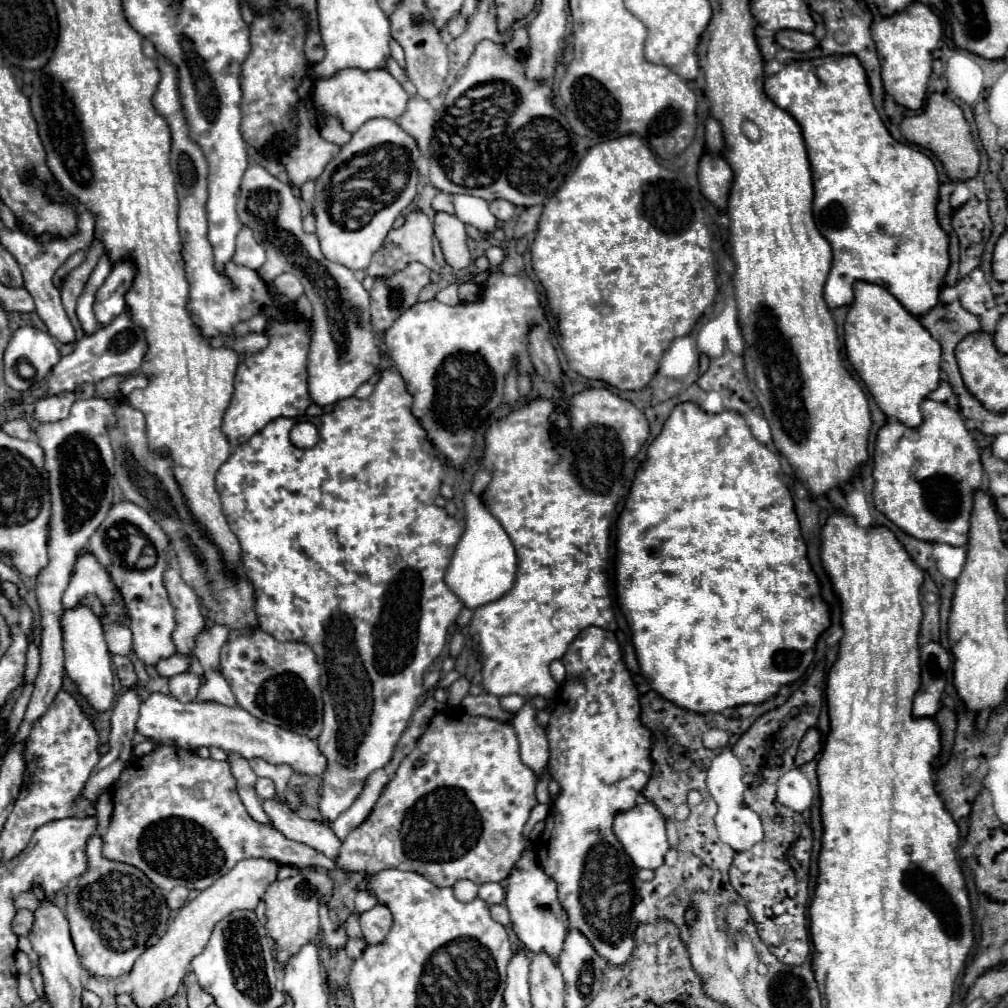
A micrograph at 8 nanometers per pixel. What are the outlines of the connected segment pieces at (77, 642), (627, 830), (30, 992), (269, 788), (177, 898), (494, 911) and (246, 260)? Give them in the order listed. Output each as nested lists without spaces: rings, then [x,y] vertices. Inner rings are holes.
[[[78,602],[72,608],[66,608],[62,614],[62,638],[64,638],[64,668],[66,676],[76,684],[78,692],[96,708],[96,710],[110,710],[114,702],[114,688],[112,688],[112,662],[110,652],[102,634],[102,626],[98,616],[92,612],[90,606]]]
[[[652,802],[638,804],[638,806],[634,806],[634,808],[618,814],[614,818],[614,828],[612,830],[618,836],[618,840],[622,842],[624,850],[628,852],[628,856],[632,858],[632,862],[636,864],[636,868],[656,870],[664,862],[664,854],[670,848],[668,838],[666,838],[666,820],[664,820],[664,816],[660,814],[660,810]]]
[[[18,974],[18,990],[20,990],[20,996],[22,996],[22,1000],[24,1000],[26,1004],[30,1004],[30,1002],[34,1002],[34,1000],[38,998],[36,992],[34,992],[32,980],[30,980],[30,976],[26,976],[26,974]]]
[[[258,778],[256,782],[256,794],[260,800],[268,800],[268,798],[274,798],[276,796],[276,788],[274,788],[274,782],[270,778]]]
[[[176,886],[166,894],[166,902],[170,908],[182,908],[188,902],[188,896],[190,896],[190,890],[186,886]]]
[[[494,904],[494,906],[490,906],[490,916],[492,916],[496,922],[504,924],[504,926],[510,922],[510,914],[508,914],[508,908],[506,908],[504,904]]]
[[[242,226],[242,230],[236,236],[236,252],[232,256],[232,262],[254,268],[254,270],[258,270],[266,262],[266,252],[256,242],[256,238],[248,226]]]

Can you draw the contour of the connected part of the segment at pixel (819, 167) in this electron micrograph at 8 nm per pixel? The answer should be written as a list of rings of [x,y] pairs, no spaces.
[[[844,54],[844,56],[820,56],[820,58],[812,58],[812,60],[800,60],[800,62],[792,62],[786,64],[778,74],[766,78],[764,82],[764,90],[768,94],[768,98],[780,106],[782,110],[786,110],[788,114],[792,114],[792,118],[802,126],[802,136],[806,142],[806,150],[812,168],[812,178],[814,178],[814,220],[816,226],[820,230],[820,234],[832,244],[832,252],[834,252],[834,260],[832,260],[832,268],[824,286],[824,300],[828,304],[830,310],[838,308],[838,306],[848,306],[854,300],[854,282],[864,280],[864,282],[872,282],[872,284],[880,284],[884,286],[890,294],[894,294],[900,304],[914,316],[924,316],[928,314],[936,304],[938,304],[938,294],[942,288],[942,282],[946,278],[946,272],[950,268],[950,254],[948,254],[948,246],[950,246],[950,236],[946,230],[942,230],[938,216],[936,216],[936,208],[938,208],[938,191],[939,178],[936,172],[934,162],[920,150],[914,150],[906,144],[896,142],[890,132],[886,130],[884,122],[880,120],[876,108],[870,96],[870,86],[868,86],[868,76],[866,70],[862,68],[860,60],[854,54]]]

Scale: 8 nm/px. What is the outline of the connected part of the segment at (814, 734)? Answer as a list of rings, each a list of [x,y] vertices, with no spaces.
[[[810,728],[800,742],[800,748],[796,754],[796,764],[802,766],[802,764],[810,762],[820,750],[822,750],[822,732],[818,728]]]

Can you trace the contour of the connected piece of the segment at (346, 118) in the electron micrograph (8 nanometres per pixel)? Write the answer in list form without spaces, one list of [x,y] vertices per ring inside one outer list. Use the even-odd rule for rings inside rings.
[[[386,68],[338,70],[334,76],[318,78],[314,82],[314,94],[312,94],[314,110],[318,112],[318,120],[338,118],[346,132],[356,132],[364,122],[368,122],[370,118],[378,118],[378,116],[398,120],[400,114],[406,110],[408,98],[410,98],[408,92]]]

